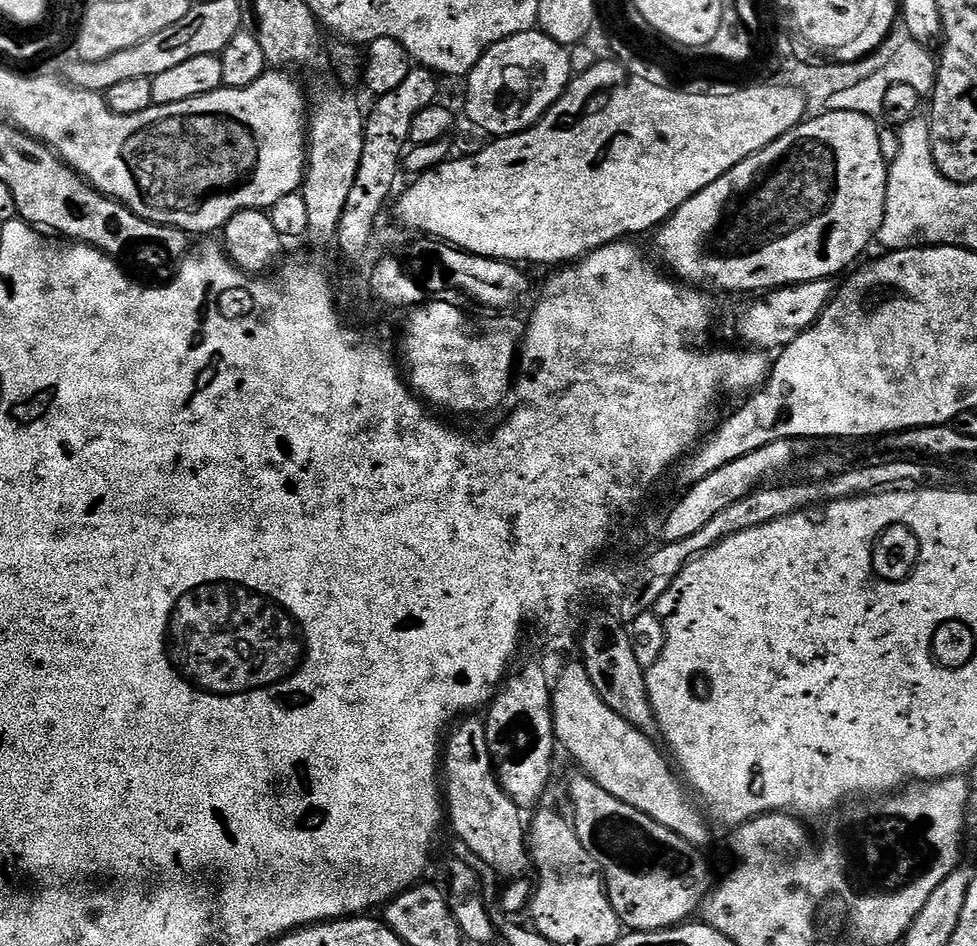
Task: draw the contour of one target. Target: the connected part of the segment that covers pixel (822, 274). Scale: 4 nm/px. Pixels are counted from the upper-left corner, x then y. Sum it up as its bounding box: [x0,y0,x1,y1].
[651,112,889,294]

